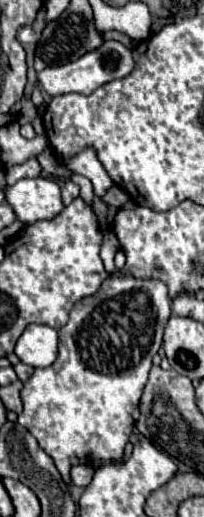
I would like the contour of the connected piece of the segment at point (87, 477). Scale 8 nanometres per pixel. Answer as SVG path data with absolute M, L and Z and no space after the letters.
M74 466L70 470L70 482L74 486L88 486L92 482L92 476L94 476L92 466Z

